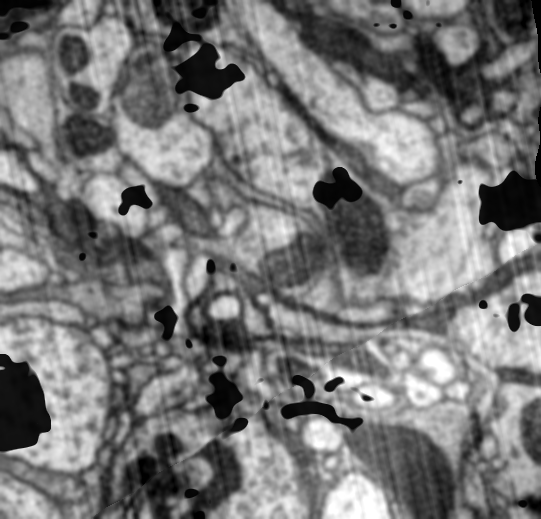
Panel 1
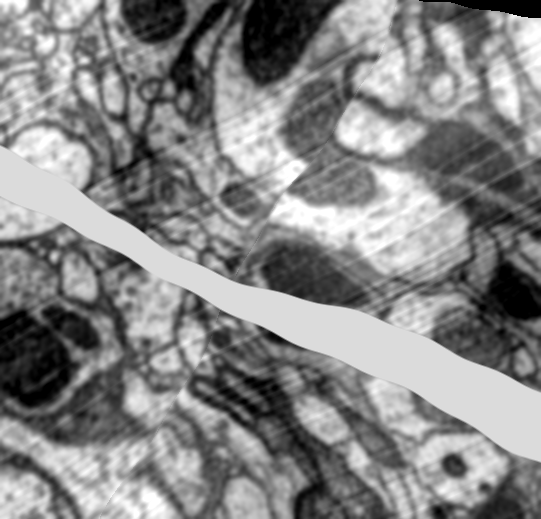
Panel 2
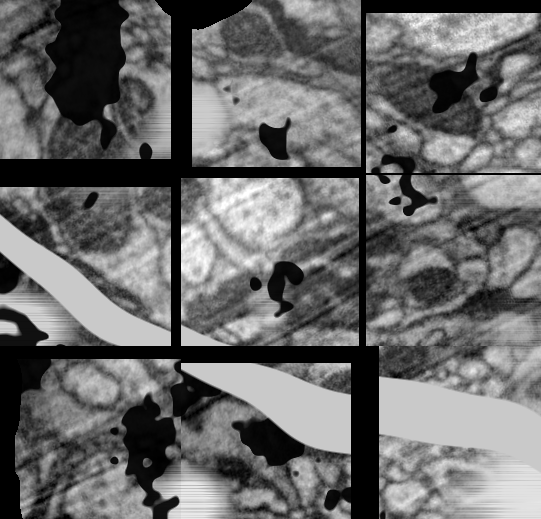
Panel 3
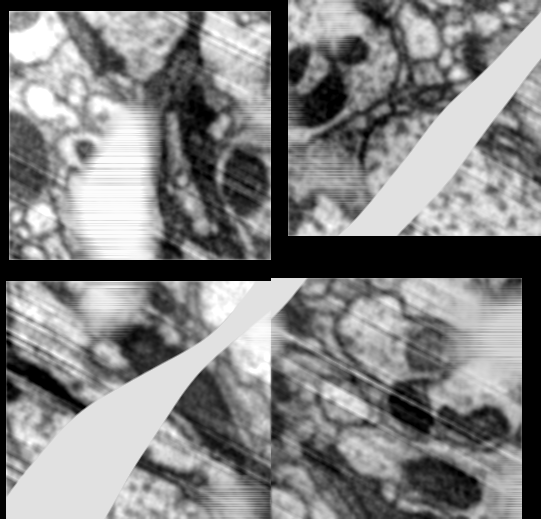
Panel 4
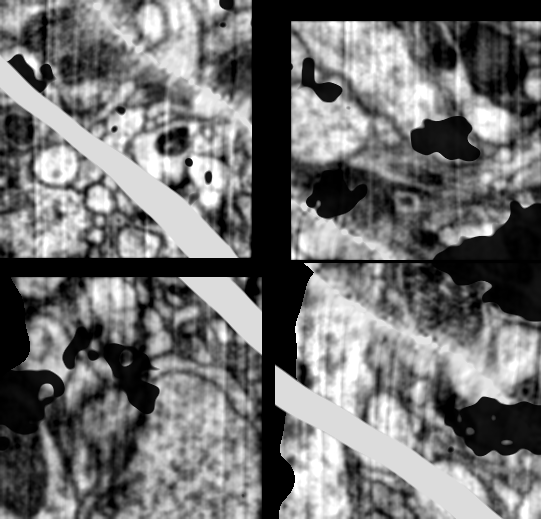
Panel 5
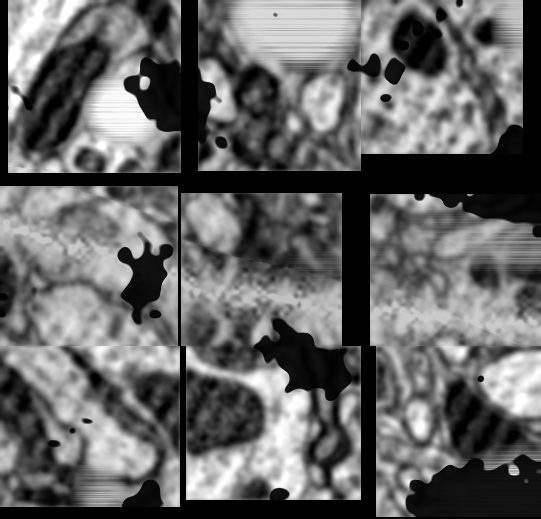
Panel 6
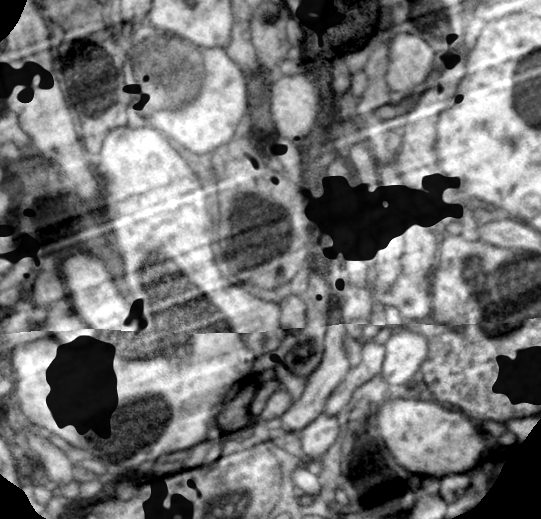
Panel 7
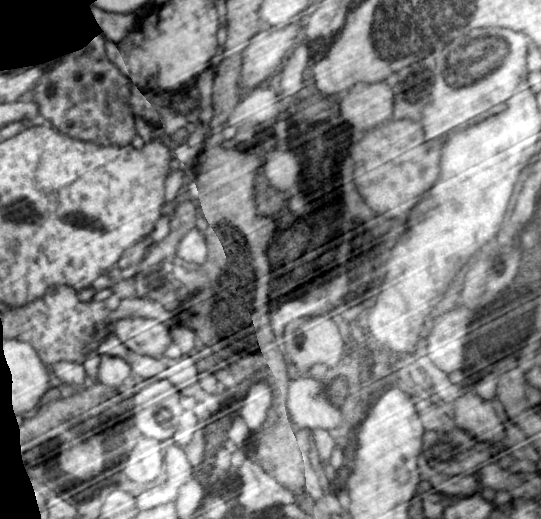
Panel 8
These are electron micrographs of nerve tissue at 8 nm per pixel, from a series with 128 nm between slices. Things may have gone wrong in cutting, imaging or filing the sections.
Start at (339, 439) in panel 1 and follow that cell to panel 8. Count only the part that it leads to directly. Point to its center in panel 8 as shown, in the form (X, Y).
(112, 371)

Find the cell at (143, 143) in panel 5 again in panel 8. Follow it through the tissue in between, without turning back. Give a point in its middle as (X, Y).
(156, 410)

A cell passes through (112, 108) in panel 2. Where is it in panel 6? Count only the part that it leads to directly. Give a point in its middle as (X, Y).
(418, 414)

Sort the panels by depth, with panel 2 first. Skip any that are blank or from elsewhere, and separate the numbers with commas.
2, 7, 6, 1, 4, 3, 8, 5

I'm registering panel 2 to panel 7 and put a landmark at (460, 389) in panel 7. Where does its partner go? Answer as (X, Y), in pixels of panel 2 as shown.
(7, 266)

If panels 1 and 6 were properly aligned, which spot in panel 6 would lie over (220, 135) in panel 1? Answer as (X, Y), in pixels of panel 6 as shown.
(112, 304)

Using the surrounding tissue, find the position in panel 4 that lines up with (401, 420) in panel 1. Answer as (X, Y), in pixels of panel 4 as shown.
(48, 149)

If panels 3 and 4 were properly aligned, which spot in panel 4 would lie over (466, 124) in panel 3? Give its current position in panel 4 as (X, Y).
(123, 344)

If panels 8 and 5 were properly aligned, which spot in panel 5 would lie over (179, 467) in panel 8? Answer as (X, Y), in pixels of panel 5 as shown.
(223, 135)

